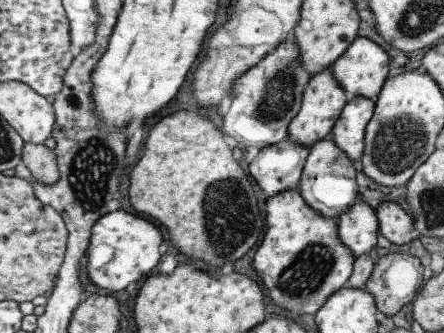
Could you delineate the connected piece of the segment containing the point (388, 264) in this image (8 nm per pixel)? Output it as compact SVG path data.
M399 251L386 253L375 260L370 276L363 288L372 295L377 311L381 311L383 315L392 316L402 309L406 303L409 303L419 291L419 287L423 283L421 272L421 262L415 256Z

